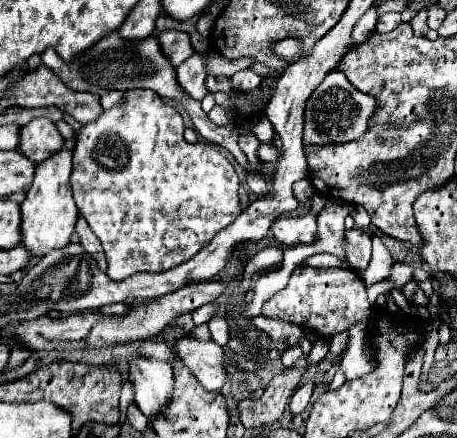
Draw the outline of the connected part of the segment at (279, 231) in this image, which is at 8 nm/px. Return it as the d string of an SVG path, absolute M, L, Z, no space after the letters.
M315 193L311 202L311 209L304 217L278 217L270 225L270 233L282 245L310 245L316 241L316 217L324 208L327 197Z

